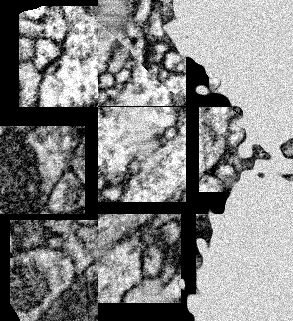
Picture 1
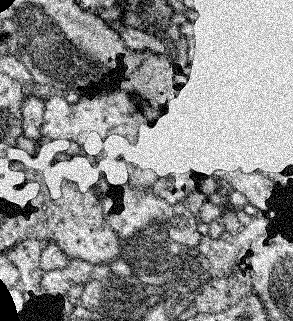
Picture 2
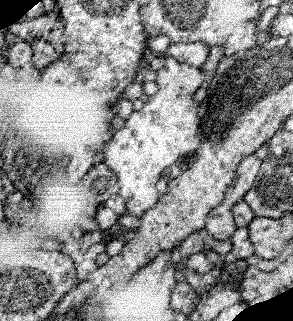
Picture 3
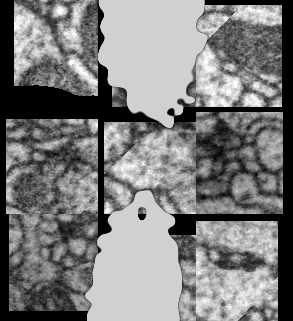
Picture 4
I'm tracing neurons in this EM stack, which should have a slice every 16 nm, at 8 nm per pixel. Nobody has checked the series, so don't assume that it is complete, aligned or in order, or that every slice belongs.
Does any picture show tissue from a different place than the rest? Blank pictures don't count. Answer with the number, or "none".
none

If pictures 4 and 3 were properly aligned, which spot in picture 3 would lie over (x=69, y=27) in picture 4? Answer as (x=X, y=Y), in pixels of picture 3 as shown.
(x=159, y=24)

